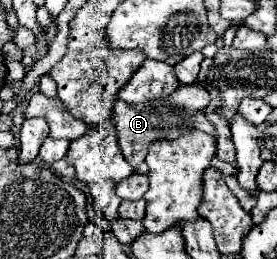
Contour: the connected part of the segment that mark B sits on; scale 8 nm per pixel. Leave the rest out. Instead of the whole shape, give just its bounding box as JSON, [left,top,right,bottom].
[113,84,211,166]

